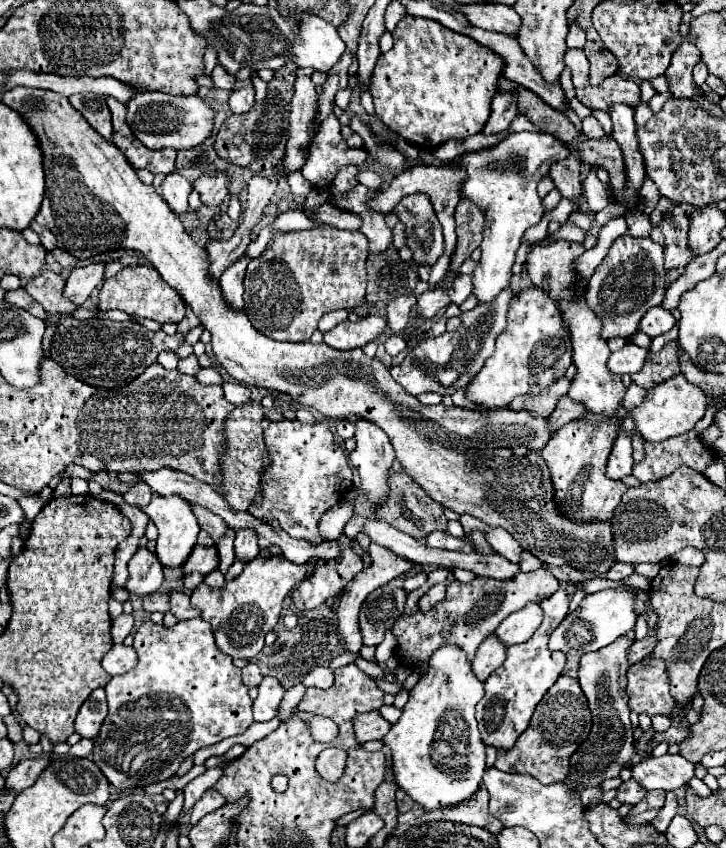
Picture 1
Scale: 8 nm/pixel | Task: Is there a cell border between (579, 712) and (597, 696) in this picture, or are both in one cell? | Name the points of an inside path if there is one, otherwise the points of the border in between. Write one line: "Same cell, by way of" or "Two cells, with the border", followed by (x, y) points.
Two cells, with the border (565, 782), (565, 779), (569, 776), (571, 755), (579, 749), (581, 743), (587, 740), (593, 726), (592, 713), (589, 709), (587, 698), (576, 678)

